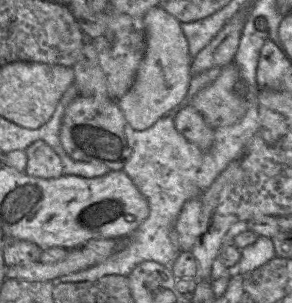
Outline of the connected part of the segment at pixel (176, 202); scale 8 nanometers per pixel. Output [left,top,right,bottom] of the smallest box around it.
[52,18,269,286]

